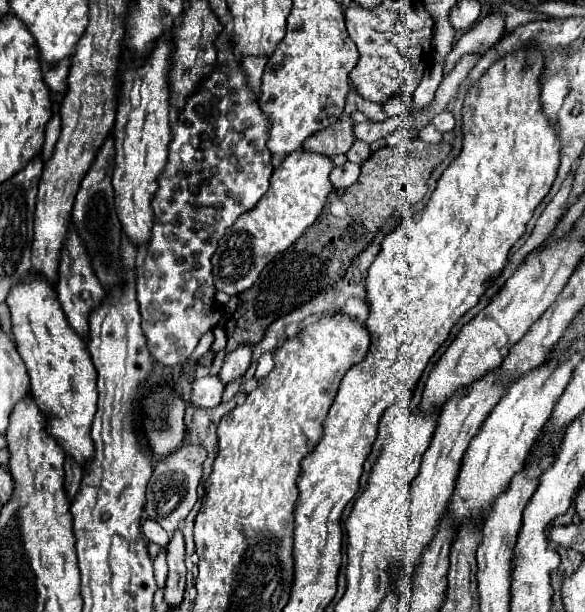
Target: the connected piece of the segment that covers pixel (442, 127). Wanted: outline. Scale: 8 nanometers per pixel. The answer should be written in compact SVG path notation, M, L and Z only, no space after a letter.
M442 111L442 113L438 113L438 115L434 115L432 117L432 121L430 121L438 131L452 131L454 129L454 125L456 125L456 121L454 121L454 117L448 113L448 111Z

